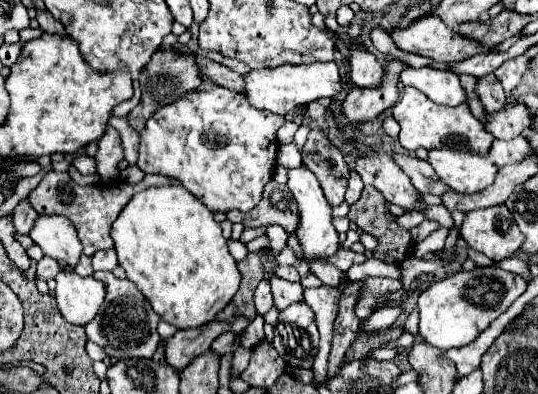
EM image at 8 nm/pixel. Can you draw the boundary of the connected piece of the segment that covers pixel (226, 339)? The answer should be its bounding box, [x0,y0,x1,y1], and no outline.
[210,332,239,356]

